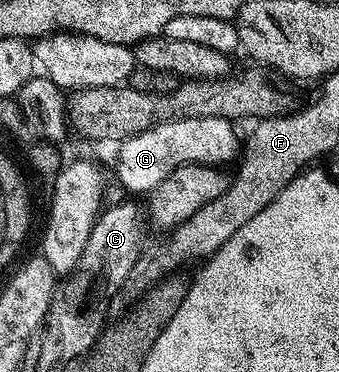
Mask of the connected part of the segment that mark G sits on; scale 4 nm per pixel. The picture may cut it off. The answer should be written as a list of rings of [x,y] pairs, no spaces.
[[[175,118],[172,122],[160,122],[149,130],[131,135],[116,147],[117,150],[117,178],[130,190],[130,195],[148,195],[157,189],[158,184],[167,180],[171,172],[180,166],[188,166],[190,162],[199,162],[203,166],[217,166],[229,162],[239,154],[239,142],[237,146],[237,134],[233,131],[234,123],[228,118]]]

